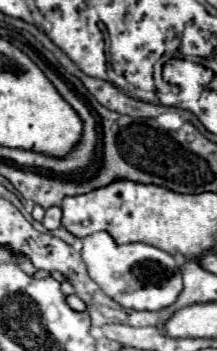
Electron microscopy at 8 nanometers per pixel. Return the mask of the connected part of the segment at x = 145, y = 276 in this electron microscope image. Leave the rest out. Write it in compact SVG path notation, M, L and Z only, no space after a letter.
M96 232L86 236L82 248L82 260L88 274L96 284L118 304L132 310L160 310L174 304L176 296L182 292L182 276L174 258L150 244L122 244L118 246L108 232Z

